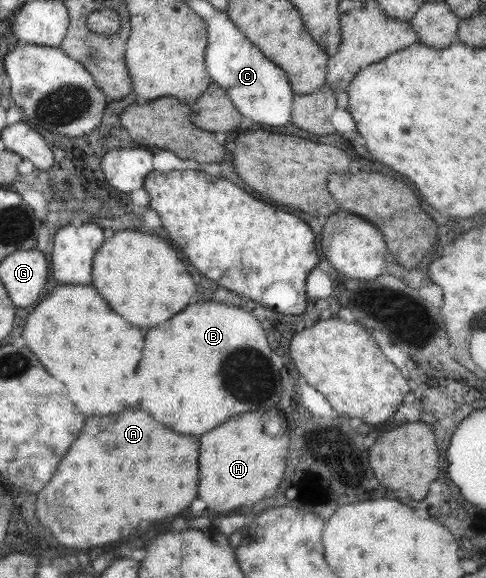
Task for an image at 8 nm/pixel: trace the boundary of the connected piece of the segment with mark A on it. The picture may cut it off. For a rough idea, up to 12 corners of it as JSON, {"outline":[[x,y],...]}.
{"outline":[[146,412],[86,418],[36,494],[72,548],[196,498],[198,438]]}

